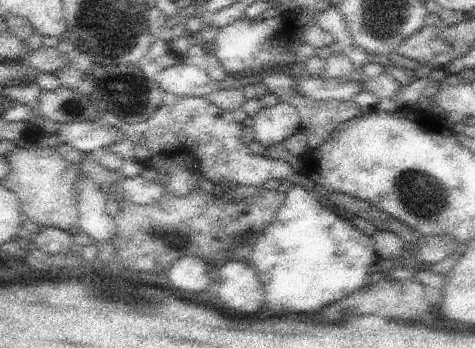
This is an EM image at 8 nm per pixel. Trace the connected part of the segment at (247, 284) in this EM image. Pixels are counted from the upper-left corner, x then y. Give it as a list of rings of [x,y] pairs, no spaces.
[[[229,260],[219,270],[219,282],[215,284],[217,296],[227,310],[249,316],[263,308],[265,290],[253,266],[245,260]]]

